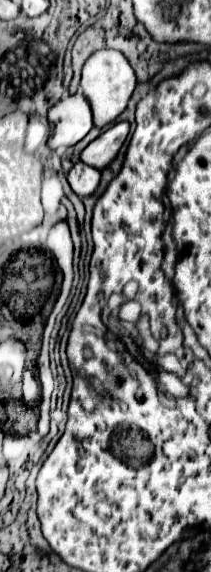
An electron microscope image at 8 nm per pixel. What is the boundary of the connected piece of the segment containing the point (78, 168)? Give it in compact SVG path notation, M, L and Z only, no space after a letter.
M78 161L68 173L68 183L78 197L88 197L98 189L100 171L82 163L82 161Z

